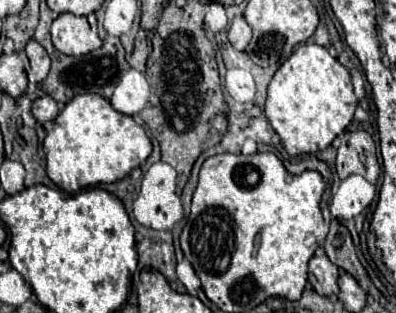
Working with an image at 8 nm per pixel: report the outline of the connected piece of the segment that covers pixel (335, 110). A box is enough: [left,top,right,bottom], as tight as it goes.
[265,43,357,157]

